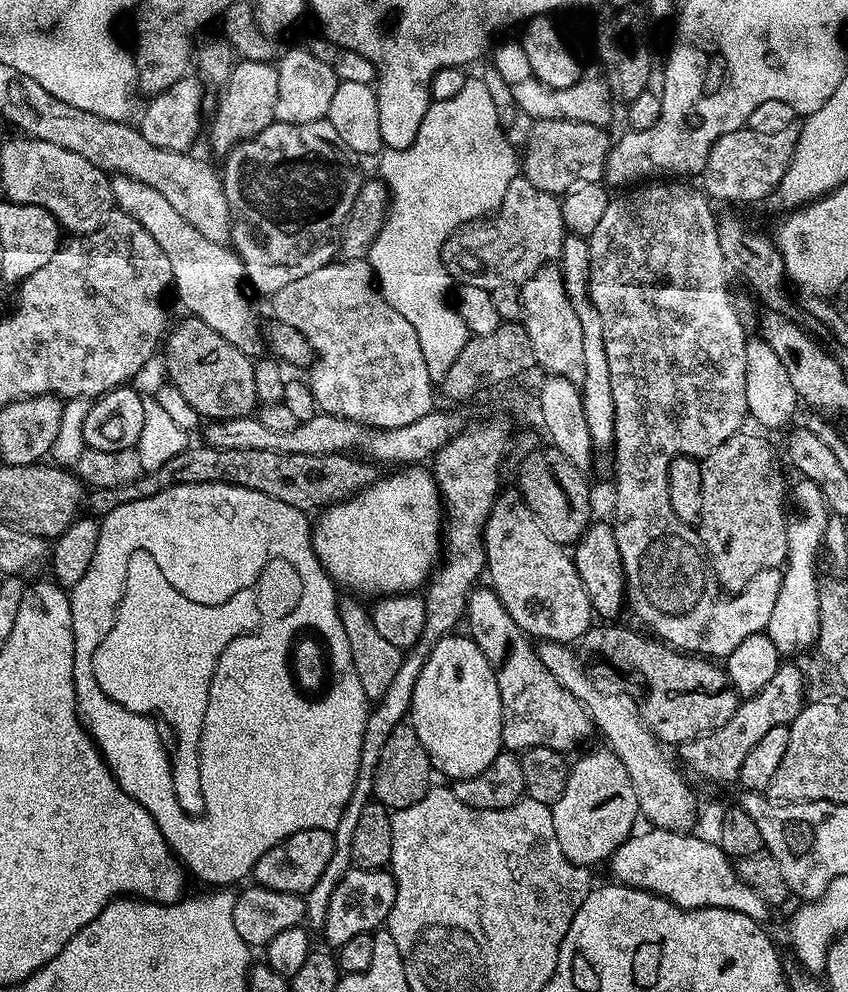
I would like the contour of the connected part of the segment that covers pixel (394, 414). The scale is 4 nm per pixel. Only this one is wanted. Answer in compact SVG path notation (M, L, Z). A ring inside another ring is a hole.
M337 259L333 263L314 270L314 274L306 274L306 278L298 278L298 282L290 282L290 286L282 286L282 290L274 293L271 300L272 308L276 311L275 319L286 326L294 326L294 330L298 330L298 334L302 334L306 338L306 342L310 342L315 364L307 373L306 383L311 386L316 399L316 407L323 415L341 416L347 420L358 422L361 426L367 426L369 429L379 430L410 426L410 422L418 422L418 418L433 411L432 388L434 388L434 382L430 378L430 370L426 370L426 358L422 358L422 346L418 342L418 334L414 334L414 326L410 326L410 322L406 322L406 318L402 318L402 314L398 314L398 310L394 310L394 306L390 306L390 302L386 302L386 298L374 283L372 265L368 263L367 259Z

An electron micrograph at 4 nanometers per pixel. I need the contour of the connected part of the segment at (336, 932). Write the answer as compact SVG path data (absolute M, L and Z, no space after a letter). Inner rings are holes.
M355 866L349 868L338 886L334 886L334 894L330 894L330 906L326 906L326 922L322 929L325 942L339 946L350 942L354 934L375 933L387 921L395 897L396 883L391 871Z

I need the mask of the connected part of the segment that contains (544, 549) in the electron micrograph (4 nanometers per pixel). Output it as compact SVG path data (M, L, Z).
M512 490L500 494L493 502L484 532L485 558L487 560L486 576L492 579L490 587L502 602L502 606L514 618L514 622L529 637L537 641L553 640L559 644L571 645L572 640L579 641L594 624L592 600L578 578L575 559L566 553L565 545L554 542L550 534L538 522L536 515L528 508L528 503L519 491Z

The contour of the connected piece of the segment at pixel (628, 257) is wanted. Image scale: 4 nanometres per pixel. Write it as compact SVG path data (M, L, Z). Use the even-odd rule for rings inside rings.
M648 182L643 186L636 186L625 191L628 192L625 196L613 195L609 199L606 214L602 214L597 228L593 230L591 236L587 237L590 254L589 296L602 318L606 363L610 366L610 390L614 390L614 457L616 456L614 531L618 542L618 552L622 554L627 607L630 612L632 608L633 614L649 628L647 631L655 634L663 643L685 654L699 654L704 658L726 658L735 648L742 646L742 642L746 638L767 629L774 604L778 599L778 592L782 587L783 571L780 568L762 570L740 592L724 594L721 595L721 600L712 600L714 577L701 548L700 533L693 525L682 522L682 518L678 518L678 514L674 514L674 506L670 506L668 471L673 460L677 456L693 458L708 456L710 450L722 446L722 442L726 442L726 438L741 431L745 427L744 420L749 419L746 406L746 346L749 337L744 336L744 324L740 321L739 314L736 313L736 304L732 301L731 290L728 289L730 269L726 258L722 258L722 246L718 243L718 230L720 229L718 216L712 213L711 206L713 207L713 205L699 187L691 188L690 185L684 183L688 182Z

